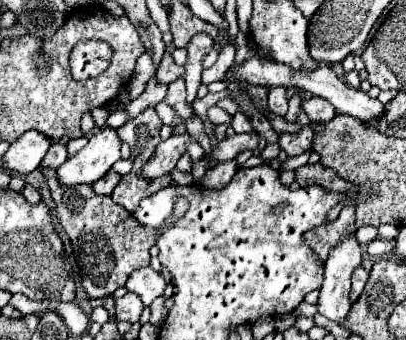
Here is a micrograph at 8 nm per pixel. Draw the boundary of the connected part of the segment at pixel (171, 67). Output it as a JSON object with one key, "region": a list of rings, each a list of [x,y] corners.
{"region":[[[164,53],[164,59],[162,59],[162,63],[160,63],[158,71],[156,71],[156,79],[158,79],[160,83],[168,85],[168,83],[172,83],[174,79],[182,77],[184,71],[186,71],[184,67],[178,67],[178,65],[172,61],[170,53]]]}

